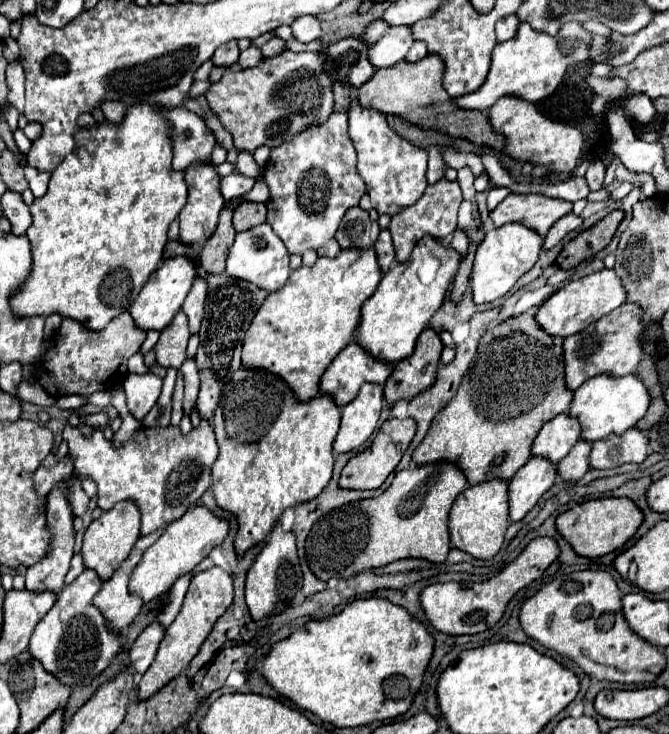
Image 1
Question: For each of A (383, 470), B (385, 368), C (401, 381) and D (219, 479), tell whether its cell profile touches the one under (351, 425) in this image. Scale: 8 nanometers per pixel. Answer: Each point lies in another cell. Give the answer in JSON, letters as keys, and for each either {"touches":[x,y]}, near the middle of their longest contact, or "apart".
{"A":{"touches":[370,439]},"B":{"touches":[360,389]},"C":{"touches":[383,394]},"D":{"touches":[337,431]}}

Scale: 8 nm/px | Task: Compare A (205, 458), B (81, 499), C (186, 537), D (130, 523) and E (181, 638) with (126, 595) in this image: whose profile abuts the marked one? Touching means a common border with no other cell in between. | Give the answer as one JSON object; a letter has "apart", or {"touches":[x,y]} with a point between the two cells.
{"A":{"touches":[154,531]},"B":"apart","C":{"touches":[138,563]},"D":{"touches":[124,559]},"E":"apart"}

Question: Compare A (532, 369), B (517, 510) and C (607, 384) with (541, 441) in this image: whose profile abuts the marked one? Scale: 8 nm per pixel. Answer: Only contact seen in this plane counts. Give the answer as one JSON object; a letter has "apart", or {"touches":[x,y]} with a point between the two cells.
{"A":{"touches":[540,429]},"B":{"touches":[545,457]},"C":{"touches":[578,422]}}

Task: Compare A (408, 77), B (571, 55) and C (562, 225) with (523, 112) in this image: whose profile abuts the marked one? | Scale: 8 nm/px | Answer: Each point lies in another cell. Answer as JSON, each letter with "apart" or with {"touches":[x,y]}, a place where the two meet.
{"A":{"touches":[497,130]},"B":{"touches":[512,94]},"C":"apart"}

